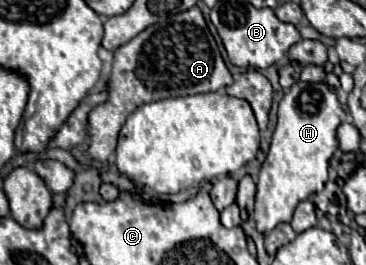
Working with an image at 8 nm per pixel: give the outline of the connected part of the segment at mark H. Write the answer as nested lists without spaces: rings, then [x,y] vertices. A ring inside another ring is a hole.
[[[296,80],[278,106],[278,124],[272,136],[270,152],[262,164],[256,192],[254,220],[258,232],[266,234],[280,222],[290,222],[298,202],[310,198],[324,188],[328,180],[330,158],[338,150],[336,128],[346,118],[346,106],[338,100],[338,92],[326,82]]]

